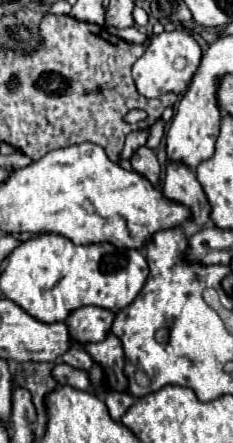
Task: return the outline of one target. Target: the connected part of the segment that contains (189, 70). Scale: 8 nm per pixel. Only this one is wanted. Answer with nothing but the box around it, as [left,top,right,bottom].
[132,31,202,97]

